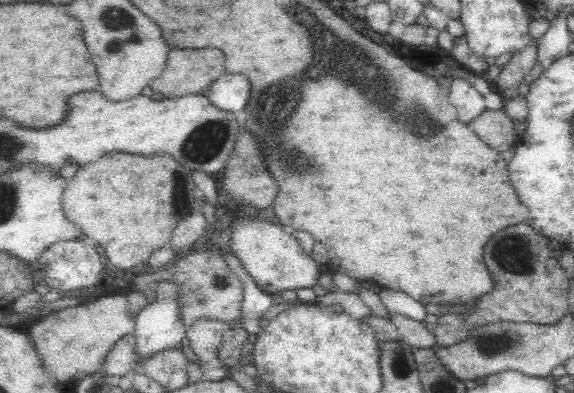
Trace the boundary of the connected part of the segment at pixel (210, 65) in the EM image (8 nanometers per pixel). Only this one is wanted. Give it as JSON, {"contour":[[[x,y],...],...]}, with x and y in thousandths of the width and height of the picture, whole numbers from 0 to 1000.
{"contour":[[[359,120],[354,125],[298,125],[284,183],[267,198],[258,219],[291,249],[308,249],[322,239],[352,239],[373,204],[392,181],[394,140],[387,127]]]}

